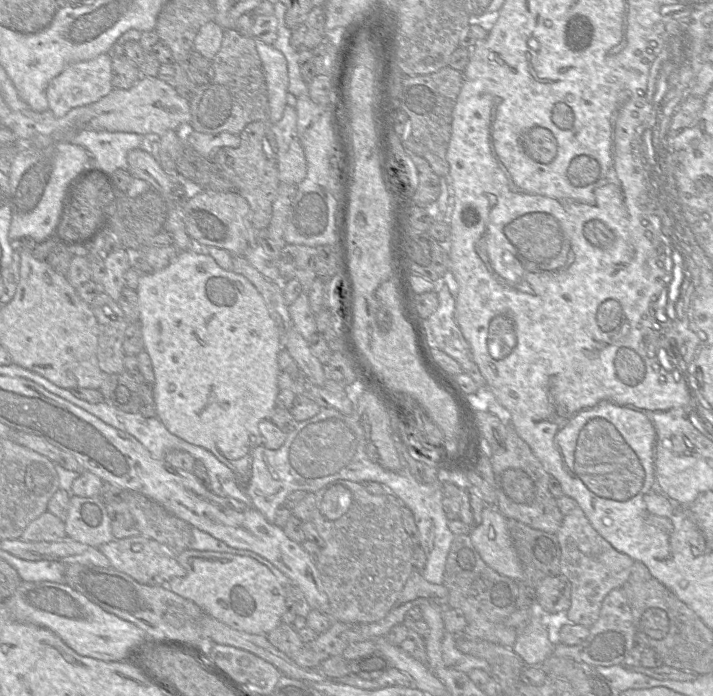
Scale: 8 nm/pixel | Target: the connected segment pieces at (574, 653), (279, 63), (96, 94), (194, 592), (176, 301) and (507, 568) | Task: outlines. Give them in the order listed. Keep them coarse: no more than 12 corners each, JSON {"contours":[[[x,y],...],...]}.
{"contours":[[[622,587],[604,598],[587,639],[552,655],[594,667],[623,665],[634,618]],[[254,40],[266,80],[269,122],[282,118],[289,84],[287,60]],[[103,53],[74,62],[46,88],[48,110],[61,117],[113,89]],[[194,549],[168,589],[267,635],[286,588],[256,559]],[[180,251],[135,291],[157,417],[251,477],[280,390],[262,295]],[[495,506],[469,535],[489,567],[524,581],[523,566]]]}

